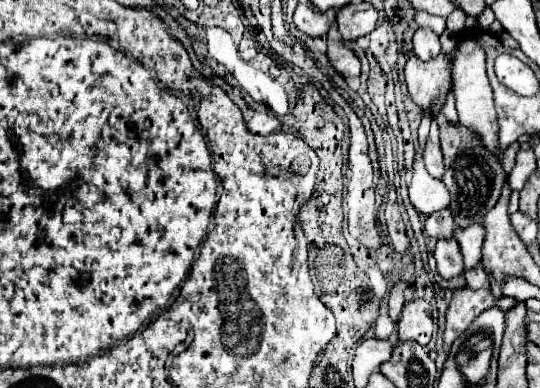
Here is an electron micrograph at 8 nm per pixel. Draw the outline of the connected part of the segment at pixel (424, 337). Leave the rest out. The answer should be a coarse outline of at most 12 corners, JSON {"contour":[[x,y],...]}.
{"contour":[[413,299],[397,321],[399,339],[427,345],[433,305]]}

